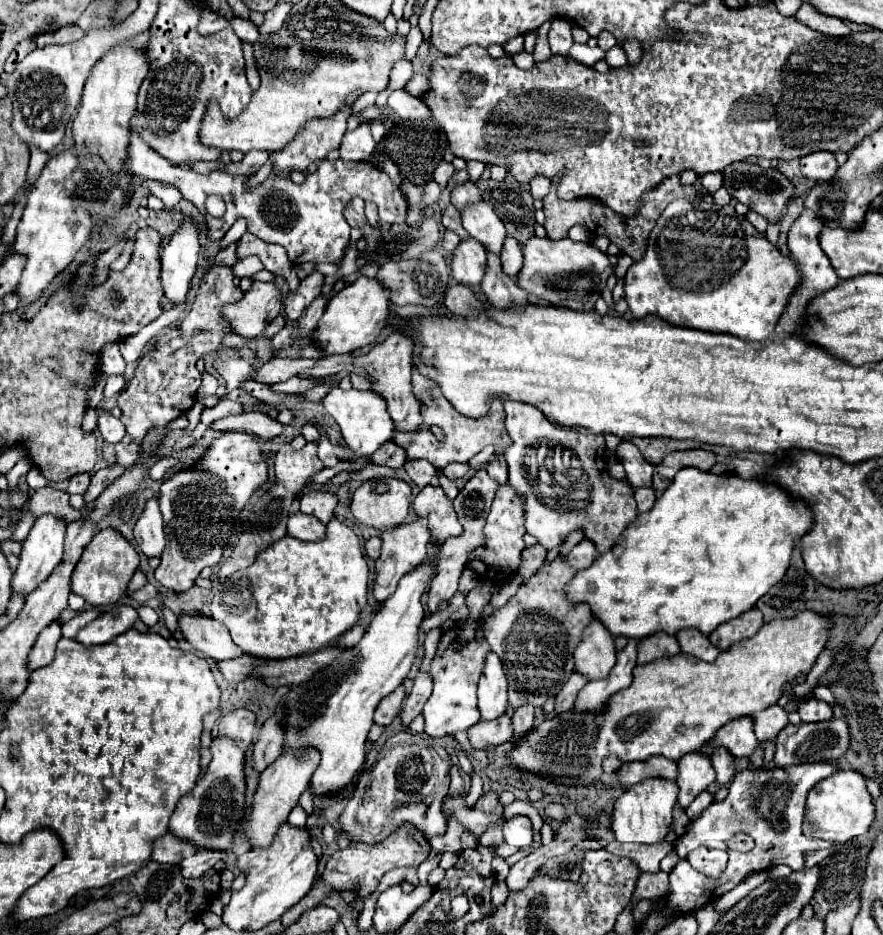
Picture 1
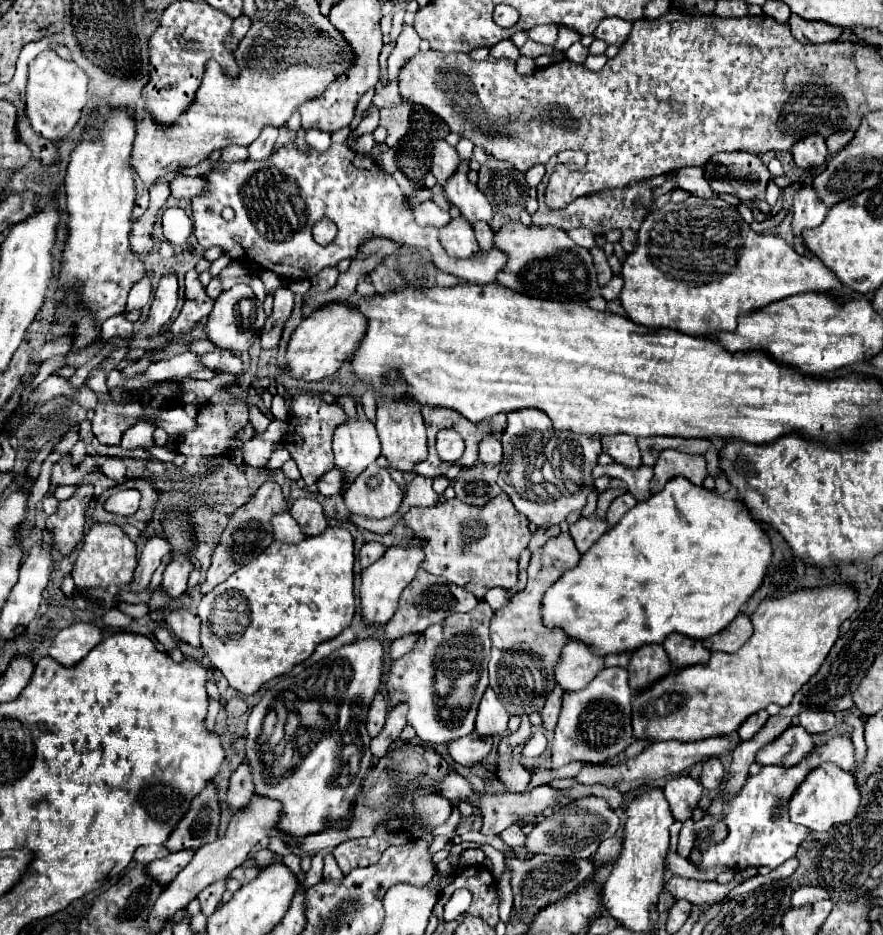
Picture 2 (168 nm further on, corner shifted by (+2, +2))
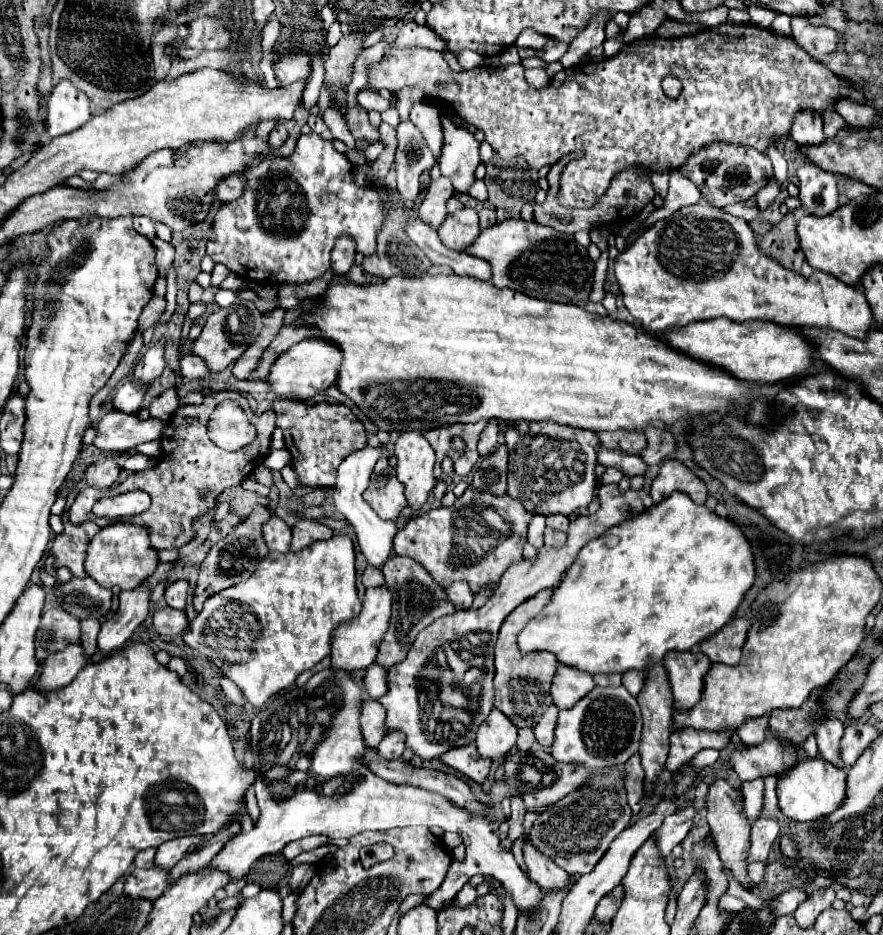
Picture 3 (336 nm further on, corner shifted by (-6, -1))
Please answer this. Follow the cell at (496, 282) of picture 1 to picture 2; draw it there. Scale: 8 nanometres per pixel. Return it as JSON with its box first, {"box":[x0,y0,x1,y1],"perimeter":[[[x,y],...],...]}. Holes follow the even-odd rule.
{"box":[473,223,495,251],"perimeter":[[[475,223],[473,229],[475,229],[475,237],[477,237],[477,243],[479,243],[479,249],[481,251],[491,251],[493,249],[495,231],[487,223]]]}

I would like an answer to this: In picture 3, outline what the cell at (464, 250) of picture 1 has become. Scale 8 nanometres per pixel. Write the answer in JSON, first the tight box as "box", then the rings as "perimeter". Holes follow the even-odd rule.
{"box":[437,208,479,252],"perimeter":[[[461,208],[453,214],[447,214],[437,232],[447,248],[463,252],[463,246],[469,246],[479,236],[477,210]]]}

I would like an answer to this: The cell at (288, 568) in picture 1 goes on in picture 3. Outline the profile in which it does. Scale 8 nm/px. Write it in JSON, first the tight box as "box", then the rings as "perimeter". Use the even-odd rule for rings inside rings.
{"box":[181,536,361,708],"perimeter":[[[333,536],[329,540],[313,542],[299,552],[269,552],[249,580],[207,598],[203,612],[199,612],[189,624],[181,640],[211,660],[223,672],[223,676],[241,688],[245,700],[259,708],[273,694],[289,688],[301,672],[313,668],[325,656],[329,656],[331,630],[337,624],[355,618],[359,612],[361,602],[355,588],[353,542],[349,536]]]}

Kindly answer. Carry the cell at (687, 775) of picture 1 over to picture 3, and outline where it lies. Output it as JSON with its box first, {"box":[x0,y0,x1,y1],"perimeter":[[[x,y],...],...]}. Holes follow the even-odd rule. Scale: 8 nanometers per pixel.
{"box":[655,804,695,858],"perimeter":[[[683,804],[679,812],[671,814],[669,818],[663,820],[663,824],[655,830],[655,844],[659,846],[659,854],[667,858],[671,850],[689,834],[693,828],[693,818],[695,818],[695,808],[691,804]]]}

